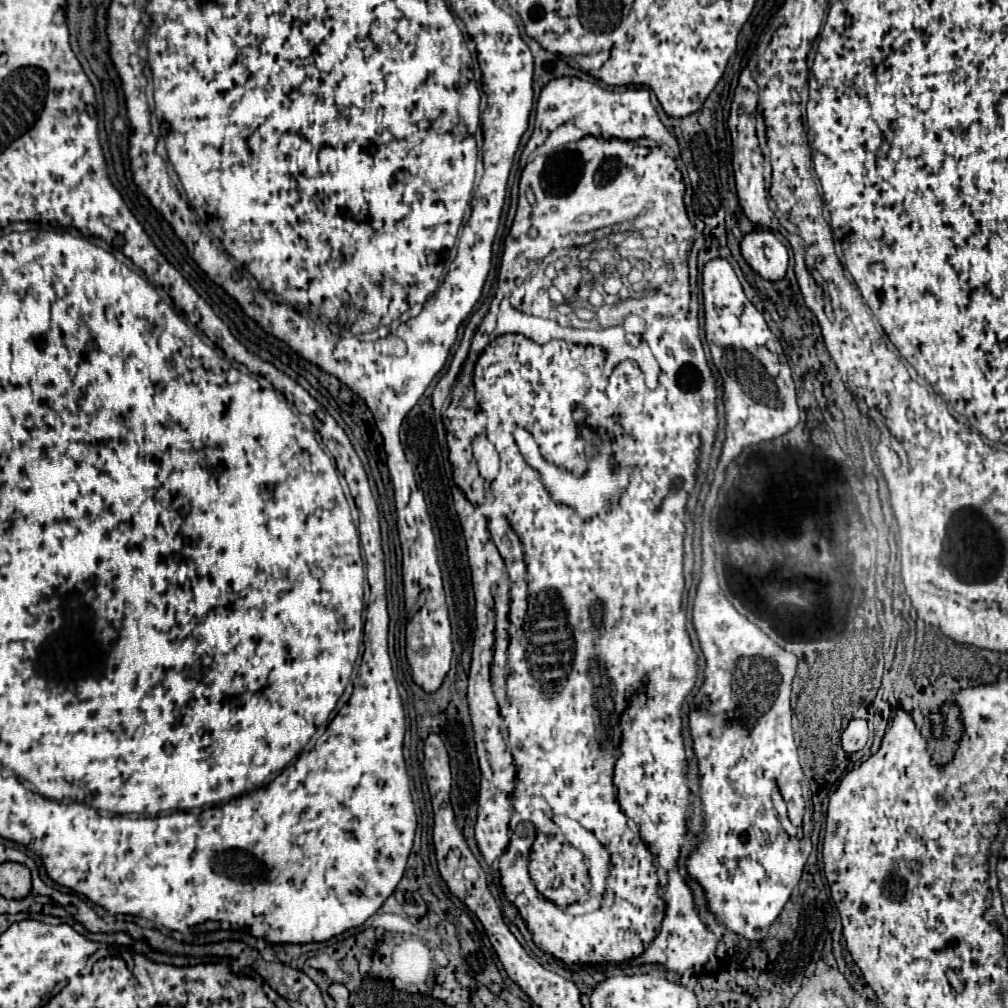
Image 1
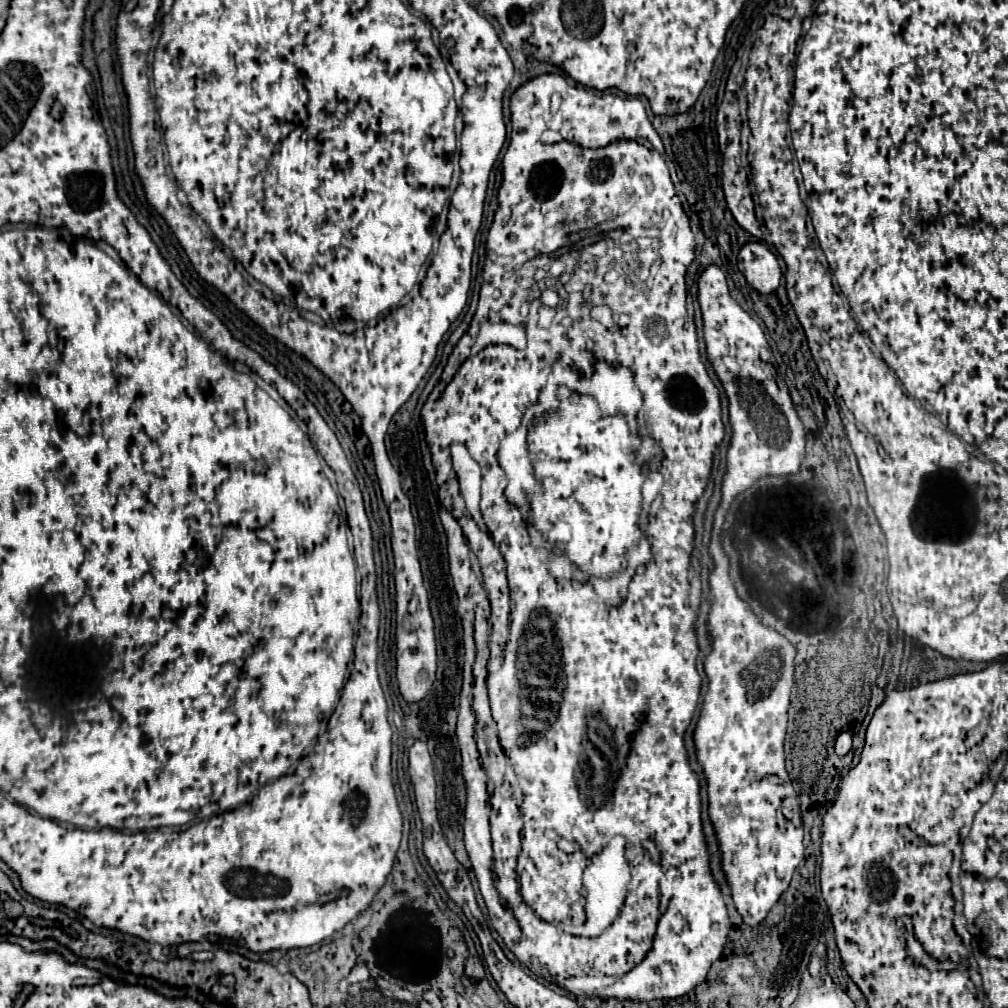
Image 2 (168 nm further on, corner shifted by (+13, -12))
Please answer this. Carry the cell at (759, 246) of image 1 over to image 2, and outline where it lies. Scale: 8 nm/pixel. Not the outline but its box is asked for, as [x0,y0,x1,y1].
[738,242,782,294]

